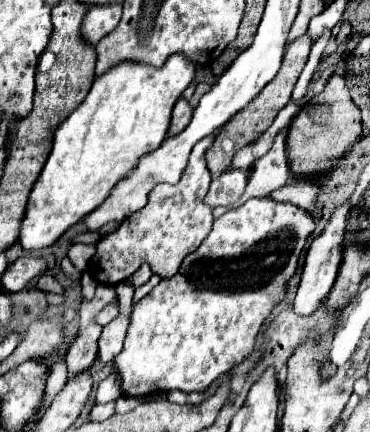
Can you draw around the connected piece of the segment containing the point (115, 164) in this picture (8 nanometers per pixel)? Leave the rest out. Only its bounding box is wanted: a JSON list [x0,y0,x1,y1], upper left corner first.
[19,54,195,250]

